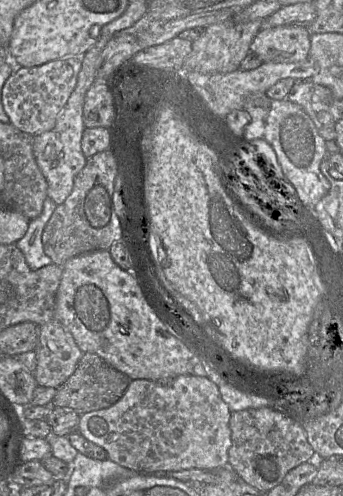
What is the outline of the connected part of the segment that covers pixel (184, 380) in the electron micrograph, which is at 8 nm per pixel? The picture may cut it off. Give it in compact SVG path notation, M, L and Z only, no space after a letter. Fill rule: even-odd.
M179 375L169 383L138 379L131 380L123 396L110 407L81 414L78 432L102 447L111 461L138 473L221 469L228 463L231 446L230 416L218 386L207 376Z

